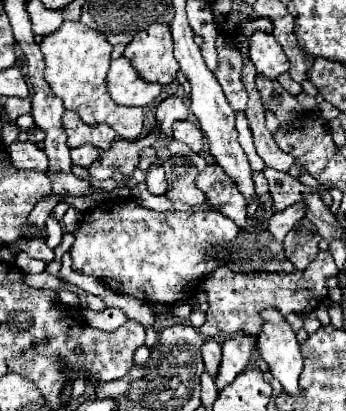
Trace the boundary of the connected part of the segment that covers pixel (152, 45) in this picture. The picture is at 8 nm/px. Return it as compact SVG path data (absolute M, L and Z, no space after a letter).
M150 24L140 30L126 46L124 58L128 58L148 82L170 84L180 70L172 54L172 34L168 24Z

